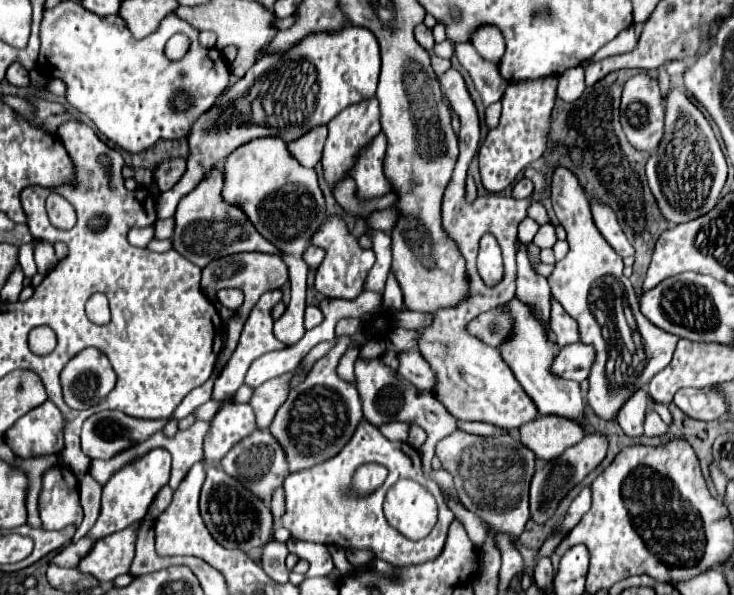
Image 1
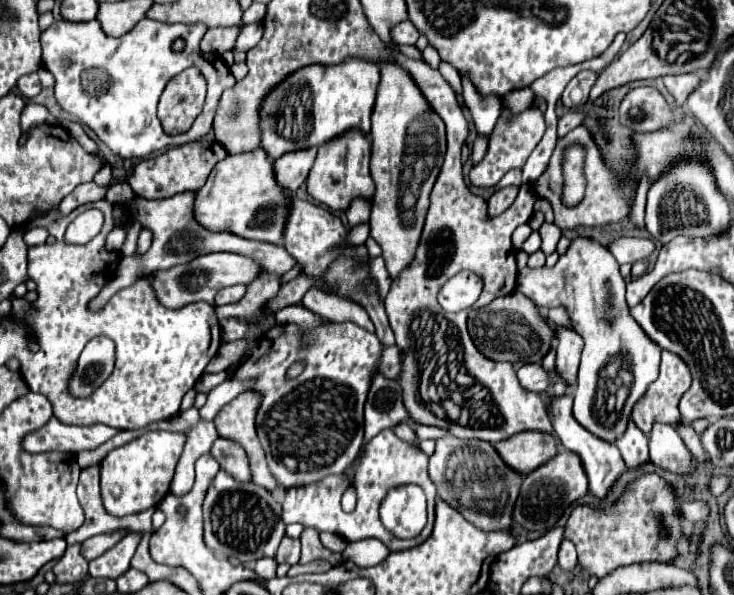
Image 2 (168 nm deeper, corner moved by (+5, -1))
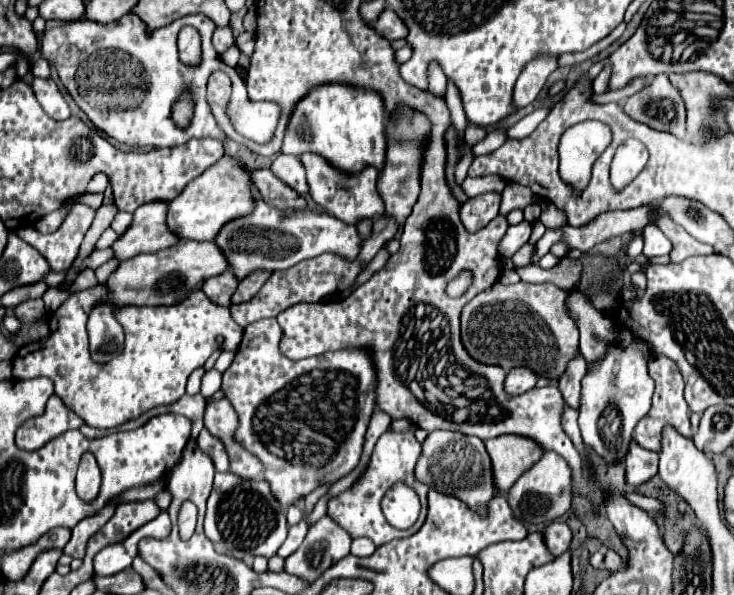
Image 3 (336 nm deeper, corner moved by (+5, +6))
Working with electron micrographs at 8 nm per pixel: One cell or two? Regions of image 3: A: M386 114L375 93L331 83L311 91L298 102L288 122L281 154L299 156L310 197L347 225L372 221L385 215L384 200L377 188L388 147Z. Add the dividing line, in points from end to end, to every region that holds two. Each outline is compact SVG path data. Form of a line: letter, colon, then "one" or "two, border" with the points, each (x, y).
A: two, border (299, 156), (312, 152), (345, 174), (360, 173), (367, 167), (378, 172)

